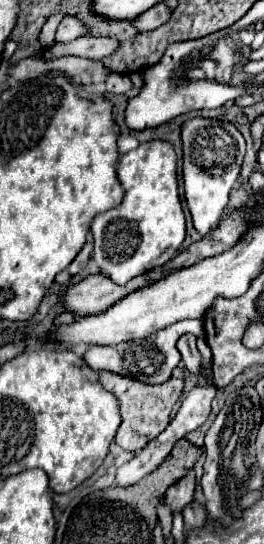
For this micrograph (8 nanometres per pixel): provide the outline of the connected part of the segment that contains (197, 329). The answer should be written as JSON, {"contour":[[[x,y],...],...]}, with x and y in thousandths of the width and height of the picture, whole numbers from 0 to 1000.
{"contour":[[[701,586],[686,592],[663,592],[633,603],[610,603],[595,607],[587,614],[542,621],[542,625],[496,625],[481,632],[420,632],[420,636],[345,636],[314,662],[360,680],[360,684],[383,684],[383,680],[413,680],[413,684],[436,684],[436,688],[458,688],[458,691],[481,691],[481,695],[504,695],[504,699],[527,699],[527,702],[549,702],[549,706],[617,706],[633,695],[648,695],[648,684],[655,676],[678,669],[686,654],[663,640],[663,629],[678,625],[686,614],[723,612],[739,618],[773,614],[773,596],[765,586]]]}

